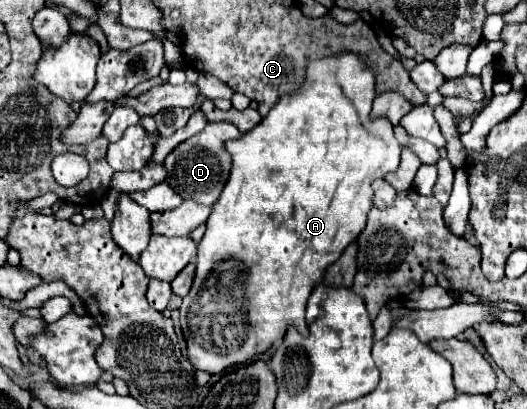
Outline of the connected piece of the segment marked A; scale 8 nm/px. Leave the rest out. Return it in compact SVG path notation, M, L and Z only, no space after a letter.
M341 54L341 58L325 58L309 64L307 70L309 78L301 90L289 98L281 98L277 106L247 134L243 134L237 140L227 142L227 150L233 158L231 174L227 180L227 186L223 188L219 200L215 202L215 208L211 216L207 218L207 232L203 240L199 242L199 252L197 252L197 272L193 286L189 294L183 298L183 304L179 306L179 318L181 318L181 330L185 336L187 344L187 354L197 370L205 370L209 374L219 374L229 366L245 364L267 352L275 340L281 340L287 330L293 326L297 328L299 334L307 336L307 324L305 324L305 304L317 284L323 282L327 266L331 266L343 250L361 234L365 228L365 218L367 212L373 208L373 190L371 182L377 178L383 178L385 172L393 172L399 166L399 154L401 146L393 134L393 124L387 118L371 118L371 104L375 94L375 78L373 72L359 62L355 54Z

